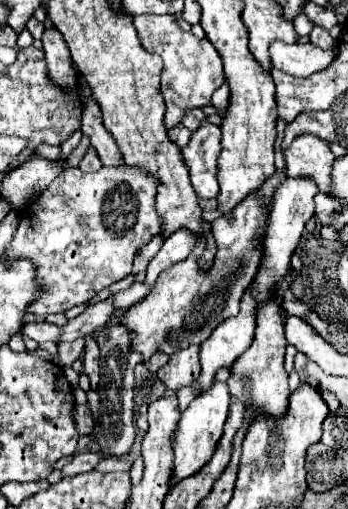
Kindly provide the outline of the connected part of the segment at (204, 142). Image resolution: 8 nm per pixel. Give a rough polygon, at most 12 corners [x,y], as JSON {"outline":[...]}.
{"outline":[[202,121],[182,151],[202,199],[220,193],[216,181],[220,127]]}

